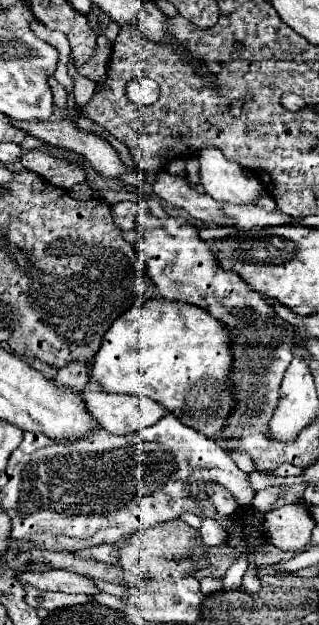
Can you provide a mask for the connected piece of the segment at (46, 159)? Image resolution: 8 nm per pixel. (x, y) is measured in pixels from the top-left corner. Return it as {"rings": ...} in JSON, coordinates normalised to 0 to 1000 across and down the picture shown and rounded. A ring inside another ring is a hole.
{"rings":[[[91,240],[66,250],[66,262],[72,269],[135,282],[147,291],[216,304],[235,294],[266,291],[266,275],[248,262],[223,262],[210,256],[191,253],[166,253],[129,240]]]}

